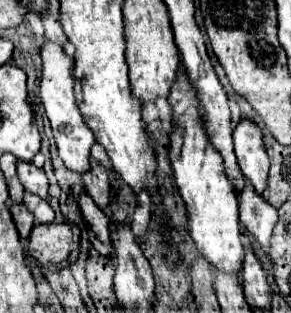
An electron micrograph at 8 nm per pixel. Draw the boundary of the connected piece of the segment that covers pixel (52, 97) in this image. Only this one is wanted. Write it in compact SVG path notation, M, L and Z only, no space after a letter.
M46 42L46 46L42 48L42 76L40 76L40 100L44 104L46 116L52 124L52 132L54 132L54 140L58 146L58 154L64 162L64 166L80 176L84 176L86 172L90 172L90 148L96 142L92 130L86 126L80 108L76 104L74 98L74 84L76 78L72 74L74 68L74 60L66 56L66 52L56 46Z

